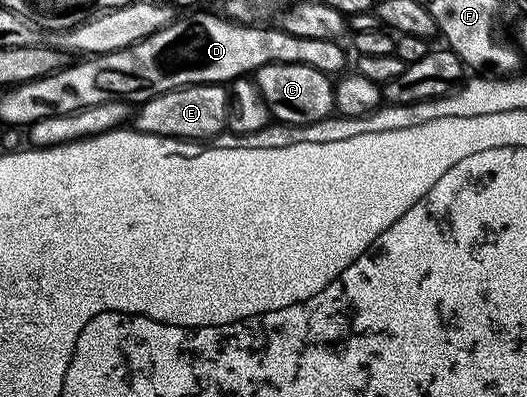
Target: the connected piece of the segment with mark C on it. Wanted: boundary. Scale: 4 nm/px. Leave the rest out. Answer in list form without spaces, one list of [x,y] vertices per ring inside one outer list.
[[[293,63],[262,65],[255,70],[253,82],[258,89],[260,99],[267,107],[267,112],[276,122],[284,126],[314,125],[317,121],[328,120],[336,112],[332,78],[311,65]]]

